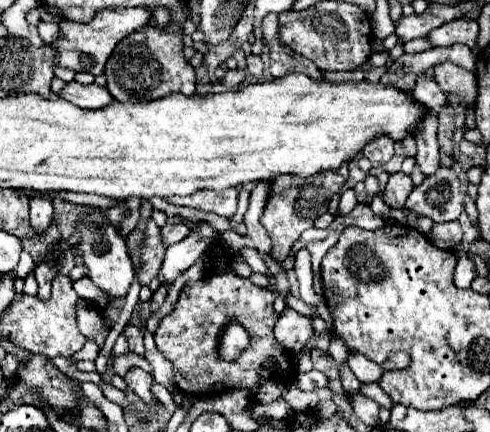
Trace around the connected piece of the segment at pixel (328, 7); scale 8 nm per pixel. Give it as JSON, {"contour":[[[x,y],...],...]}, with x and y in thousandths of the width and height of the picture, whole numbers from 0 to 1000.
{"contour":[[[653,2],[620,25],[567,35],[571,95],[600,123],[629,132],[657,164],[718,164],[735,155],[755,123],[755,49],[743,21],[722,7]]]}

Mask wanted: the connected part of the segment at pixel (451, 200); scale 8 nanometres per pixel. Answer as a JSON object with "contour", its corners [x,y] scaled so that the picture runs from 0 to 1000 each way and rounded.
{"contour":[[[894,387],[886,405],[873,405],[853,433],[845,433],[829,484],[878,502],[890,516],[935,507],[947,484],[947,451],[931,396],[922,387]]]}

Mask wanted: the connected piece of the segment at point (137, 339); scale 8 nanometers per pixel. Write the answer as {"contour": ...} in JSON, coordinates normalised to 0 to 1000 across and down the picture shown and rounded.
{"contour":[[[261,743],[257,757],[253,757],[253,775],[257,775],[257,789],[261,789],[265,813],[269,817],[282,817],[282,822],[294,822],[294,794],[290,794],[294,766],[286,757],[278,757],[269,743]]]}

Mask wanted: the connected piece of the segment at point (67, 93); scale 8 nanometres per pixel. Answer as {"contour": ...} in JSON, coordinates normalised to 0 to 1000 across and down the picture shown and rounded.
{"contour":[[[147,188],[127,206],[122,225],[159,243],[163,252],[212,252],[220,248],[220,238],[229,238],[229,220],[220,215],[220,206],[196,192],[163,197],[159,188]]]}

